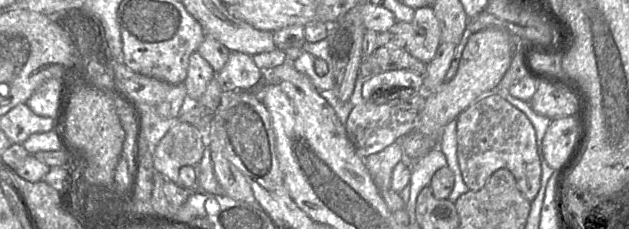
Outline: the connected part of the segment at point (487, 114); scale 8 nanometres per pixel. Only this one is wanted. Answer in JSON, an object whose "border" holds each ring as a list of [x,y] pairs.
{"border":[[[498,94],[479,97],[456,118],[457,159],[465,184],[471,191],[480,190],[499,169],[509,170],[523,196],[531,202],[541,180],[535,130],[524,113]]]}

